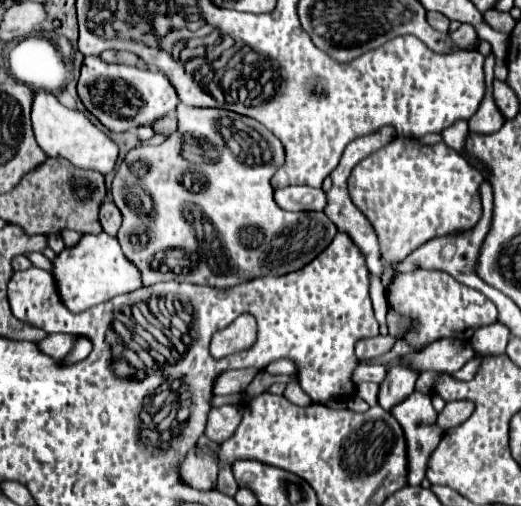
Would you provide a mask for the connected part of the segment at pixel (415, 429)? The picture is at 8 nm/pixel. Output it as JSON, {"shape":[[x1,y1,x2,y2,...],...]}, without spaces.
{"shape":[[414,391,412,395,408,395,402,403,398,403,394,409,392,409,392,415,398,419,398,423,402,425,404,429,404,435,406,435,406,445,408,445,408,465,410,465,410,473,408,473,408,485,420,485,420,481,426,477,426,465,428,465,428,459,432,455,432,451,438,447,444,431,434,425,436,423,436,409,432,407,432,397,430,395,424,395,420,391]]}

